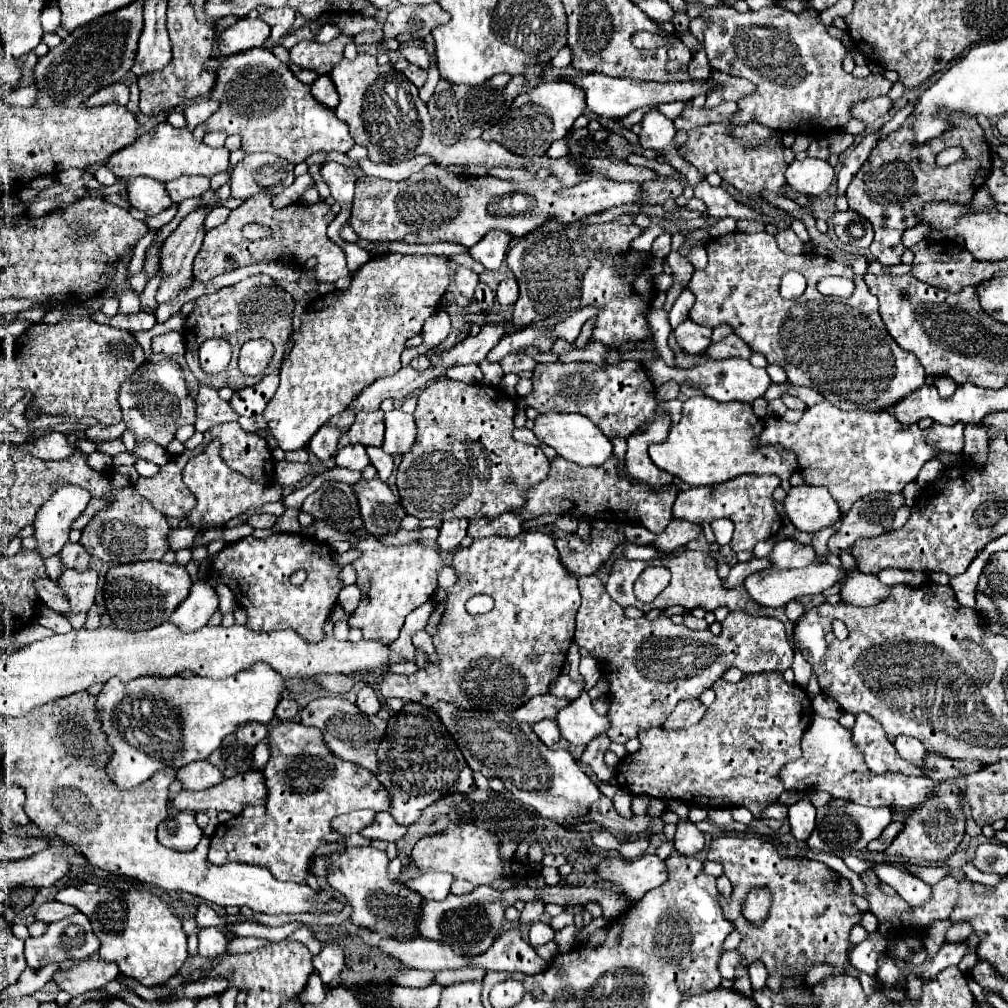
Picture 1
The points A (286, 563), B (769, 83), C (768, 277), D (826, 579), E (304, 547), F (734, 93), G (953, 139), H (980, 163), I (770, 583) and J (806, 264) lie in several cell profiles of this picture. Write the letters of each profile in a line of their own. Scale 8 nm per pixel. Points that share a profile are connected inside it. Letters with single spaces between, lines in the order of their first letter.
A E
B
C J
D I
F
G H

